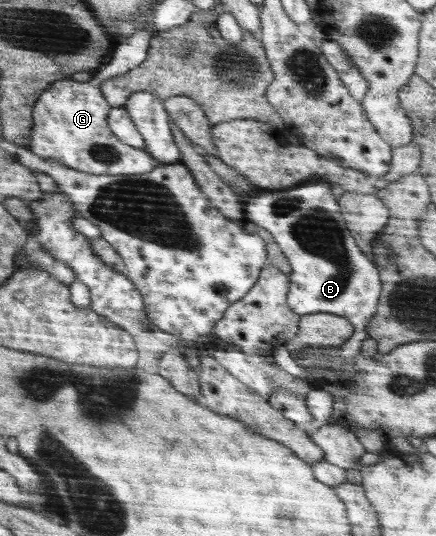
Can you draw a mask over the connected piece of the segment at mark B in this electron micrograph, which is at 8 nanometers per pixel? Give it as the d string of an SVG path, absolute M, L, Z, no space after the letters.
M314 180L299 188L281 192L263 190L243 196L245 221L258 224L273 235L282 253L290 262L292 271L288 304L300 316L327 313L341 316L353 326L353 335L345 344L331 350L307 350L295 361L303 370L334 366L339 373L356 365L363 343L370 336L371 320L378 314L382 292L382 275L377 265L358 247L357 241L346 227L338 198L333 195L332 184Z

